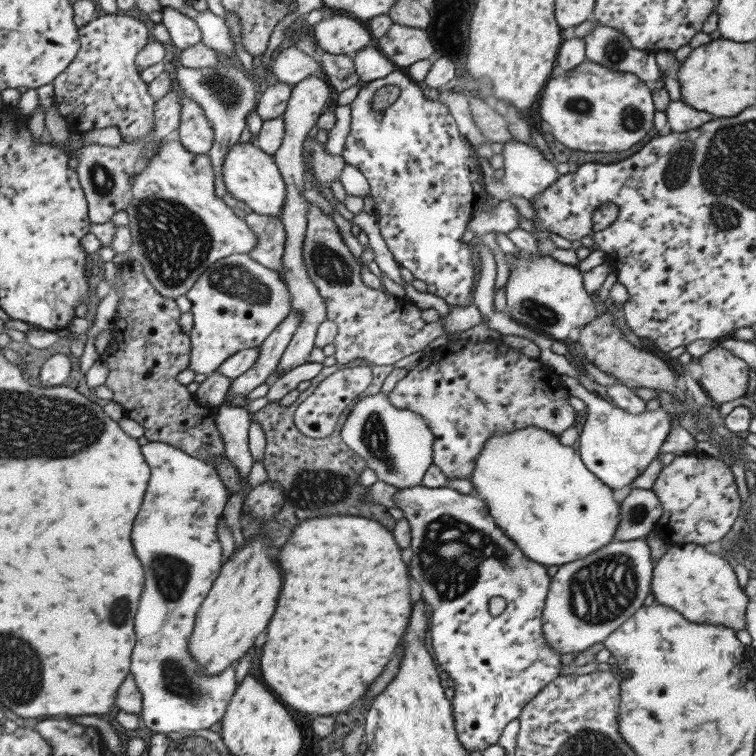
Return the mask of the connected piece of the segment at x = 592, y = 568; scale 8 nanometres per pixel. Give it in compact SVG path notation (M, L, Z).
M642 539L628 540L628 541L611 541L600 549L594 550L591 554L584 556L583 558L578 558L573 562L566 562L565 564L559 565L558 570L553 576L550 577L550 584L548 586L548 592L546 593L545 604L543 606L543 612L541 614L541 632L543 633L545 643L549 649L559 653L559 655L571 654L574 652L583 652L587 650L589 646L593 644L603 643L605 637L609 633L613 632L617 627L619 627L627 618L633 615L633 612L637 611L641 606L643 606L643 600L650 594L651 590L651 575L652 575L653 562L650 555L649 547L647 543Z

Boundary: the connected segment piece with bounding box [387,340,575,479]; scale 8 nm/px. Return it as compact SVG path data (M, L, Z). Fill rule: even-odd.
M447 340L442 346L423 353L417 365L408 370L387 394L388 402L396 409L412 410L424 418L433 435L432 463L447 478L458 479L470 478L475 457L487 438L494 434L536 426L557 437L573 426L575 411L567 403L568 396L562 378L538 359L530 359L517 349L505 350L499 344L485 344L485 341L457 344L457 340Z

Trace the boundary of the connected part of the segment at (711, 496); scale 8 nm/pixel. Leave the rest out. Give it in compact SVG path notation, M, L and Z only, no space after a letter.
M691 454L675 456L667 465L663 465L652 487L650 488L662 506L662 513L655 524L654 534L668 546L675 544L704 545L717 542L726 533L737 514L741 502L737 495L734 476L722 460L712 457L697 458Z

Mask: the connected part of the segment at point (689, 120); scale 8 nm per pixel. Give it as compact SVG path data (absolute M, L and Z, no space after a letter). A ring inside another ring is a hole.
M670 102L665 108L665 116L667 118L666 131L673 133L681 133L692 129L697 129L705 122L709 122L713 116L707 112L697 112L693 108L689 108L683 102Z

